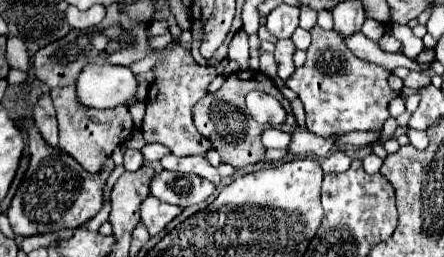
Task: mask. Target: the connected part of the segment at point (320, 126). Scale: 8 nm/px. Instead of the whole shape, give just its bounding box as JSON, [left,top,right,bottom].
[285,24,399,136]

